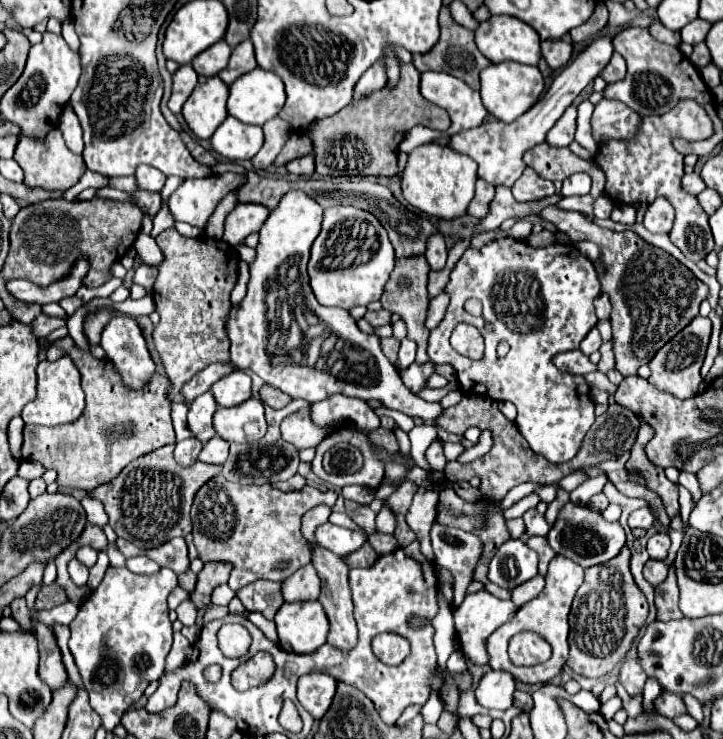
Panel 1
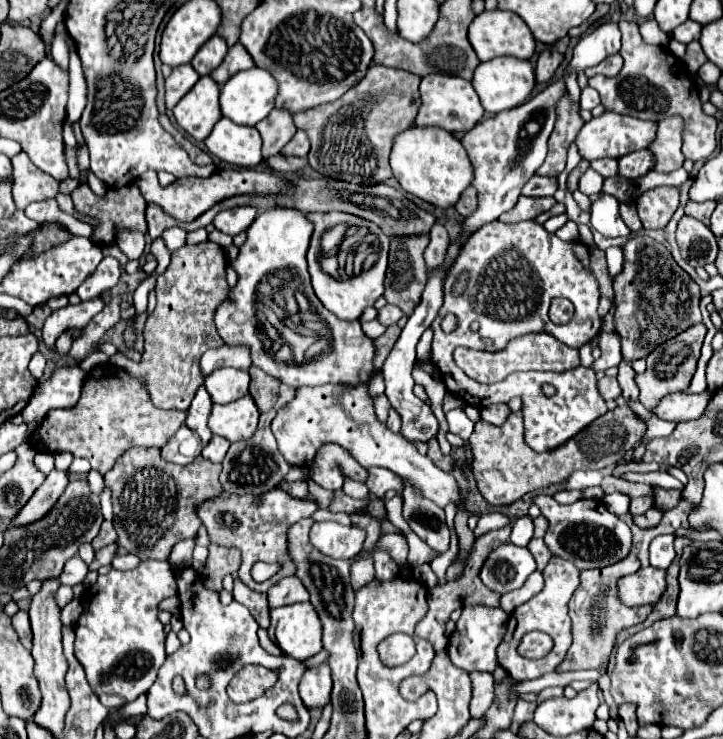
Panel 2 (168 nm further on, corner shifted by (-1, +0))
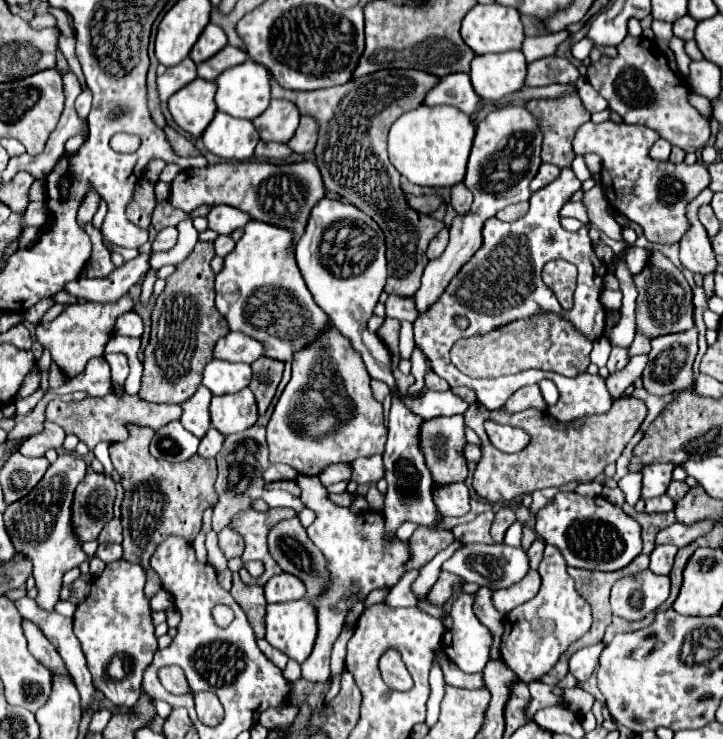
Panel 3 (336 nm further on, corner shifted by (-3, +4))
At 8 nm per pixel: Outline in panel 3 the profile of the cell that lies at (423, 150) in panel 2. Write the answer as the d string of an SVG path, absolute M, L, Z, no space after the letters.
M420 105L400 115L388 135L388 155L392 165L410 183L422 187L452 187L462 183L466 175L466 161L474 139L472 119L452 105Z

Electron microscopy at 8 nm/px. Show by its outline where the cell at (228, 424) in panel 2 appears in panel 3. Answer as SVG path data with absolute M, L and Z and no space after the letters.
M242 389L234 395L212 397L210 419L222 435L240 433L242 429L252 427L258 419L254 393L250 389Z

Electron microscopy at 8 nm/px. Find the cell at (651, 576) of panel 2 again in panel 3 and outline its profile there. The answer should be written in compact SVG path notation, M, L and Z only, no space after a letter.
M650 569L632 575L632 577L624 577L620 581L614 583L612 587L612 595L610 595L610 605L612 605L612 613L626 619L626 621L642 621L648 613L656 611L670 595L670 577L666 575L656 575Z

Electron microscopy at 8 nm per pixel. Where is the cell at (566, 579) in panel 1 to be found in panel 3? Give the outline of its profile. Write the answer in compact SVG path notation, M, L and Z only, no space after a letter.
M546 545L542 563L538 567L542 575L542 587L534 599L524 605L518 605L504 617L504 635L502 635L502 661L524 681L538 681L546 675L558 657L582 637L592 625L592 611L588 601L576 593L572 577L566 573L566 561L560 551L552 545Z

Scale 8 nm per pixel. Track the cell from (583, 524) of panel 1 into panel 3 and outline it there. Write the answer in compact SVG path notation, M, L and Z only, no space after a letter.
M558 493L538 515L536 533L558 547L570 567L590 571L618 571L630 565L642 551L640 525L620 507L604 497L580 497L578 493Z

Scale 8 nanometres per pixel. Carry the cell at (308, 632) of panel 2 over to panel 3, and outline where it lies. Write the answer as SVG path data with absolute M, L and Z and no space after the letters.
M304 599L266 605L264 639L298 663L312 653L316 629L316 609Z

